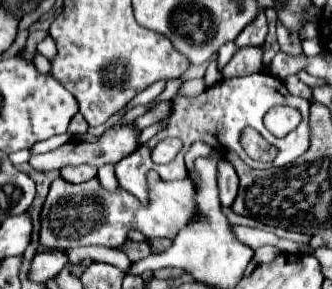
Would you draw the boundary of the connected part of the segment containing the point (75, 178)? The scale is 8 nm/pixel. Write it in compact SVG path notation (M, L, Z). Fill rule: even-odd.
M65 166L61 168L61 178L65 182L71 182L71 184L81 184L81 182L87 182L89 178L97 176L97 170L95 168L89 168L89 166Z

